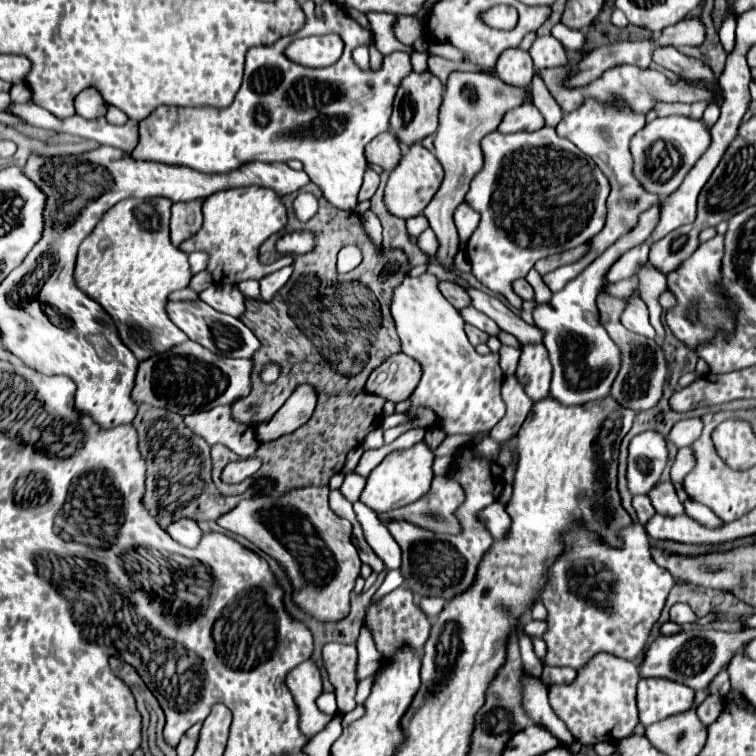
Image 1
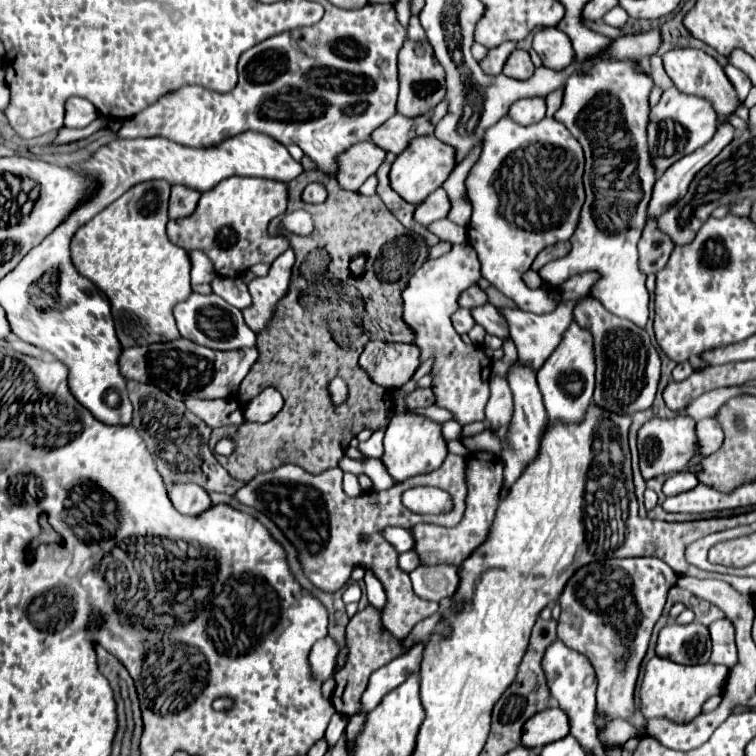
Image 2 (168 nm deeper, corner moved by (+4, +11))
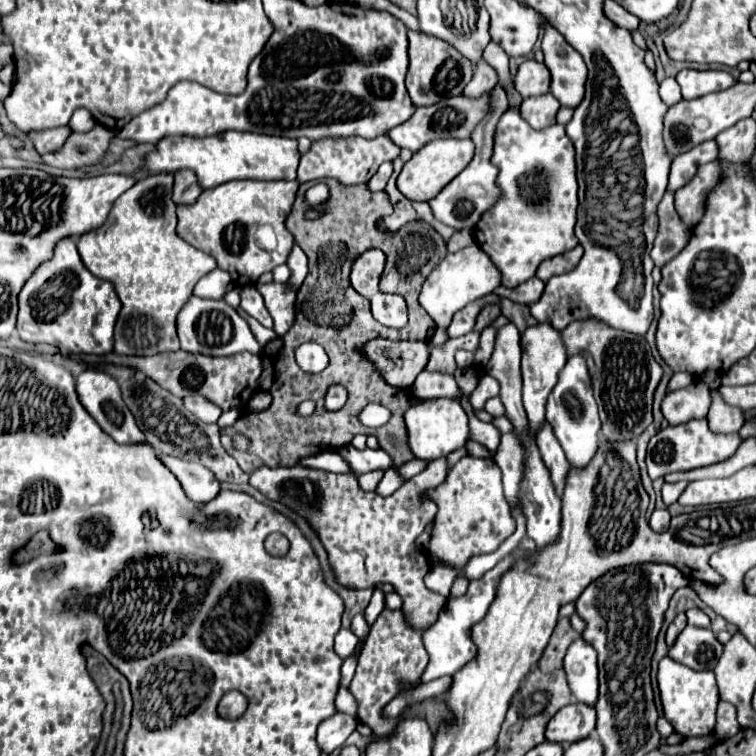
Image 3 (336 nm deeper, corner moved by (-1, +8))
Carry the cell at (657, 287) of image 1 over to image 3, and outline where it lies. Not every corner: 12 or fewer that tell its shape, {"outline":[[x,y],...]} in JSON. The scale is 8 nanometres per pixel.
{"outline":[[665,191],[651,259],[663,267],[685,247],[689,229]]}

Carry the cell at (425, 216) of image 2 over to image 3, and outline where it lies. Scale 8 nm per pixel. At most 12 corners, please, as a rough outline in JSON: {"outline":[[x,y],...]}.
{"outline":[[501,85],[493,111],[473,131],[475,157],[437,197],[435,217],[473,229],[501,197],[491,165],[493,131],[507,109]]}

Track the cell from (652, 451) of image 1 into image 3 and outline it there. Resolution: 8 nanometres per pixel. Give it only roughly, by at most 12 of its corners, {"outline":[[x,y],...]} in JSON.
{"outline":[[707,419],[665,427],[647,449],[649,477],[721,463],[739,433]]}

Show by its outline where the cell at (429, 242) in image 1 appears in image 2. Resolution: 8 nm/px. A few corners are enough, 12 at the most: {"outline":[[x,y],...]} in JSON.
{"outline":[[448,218],[432,222],[428,230],[450,244],[466,242],[466,228]]}

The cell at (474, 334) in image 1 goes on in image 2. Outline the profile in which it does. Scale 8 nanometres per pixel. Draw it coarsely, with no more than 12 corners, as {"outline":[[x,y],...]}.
{"outline":[[460,308],[452,316],[458,334],[474,328],[470,310]]}

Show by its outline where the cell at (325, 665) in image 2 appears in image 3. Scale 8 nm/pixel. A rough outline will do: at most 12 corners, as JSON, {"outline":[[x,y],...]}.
{"outline":[[351,629],[335,635],[335,651],[343,659],[355,651],[357,637]]}

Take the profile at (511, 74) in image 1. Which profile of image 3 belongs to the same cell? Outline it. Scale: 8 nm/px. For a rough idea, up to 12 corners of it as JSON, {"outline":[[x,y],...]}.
{"outline":[[525,61],[515,77],[521,97],[549,93],[545,63]]}

